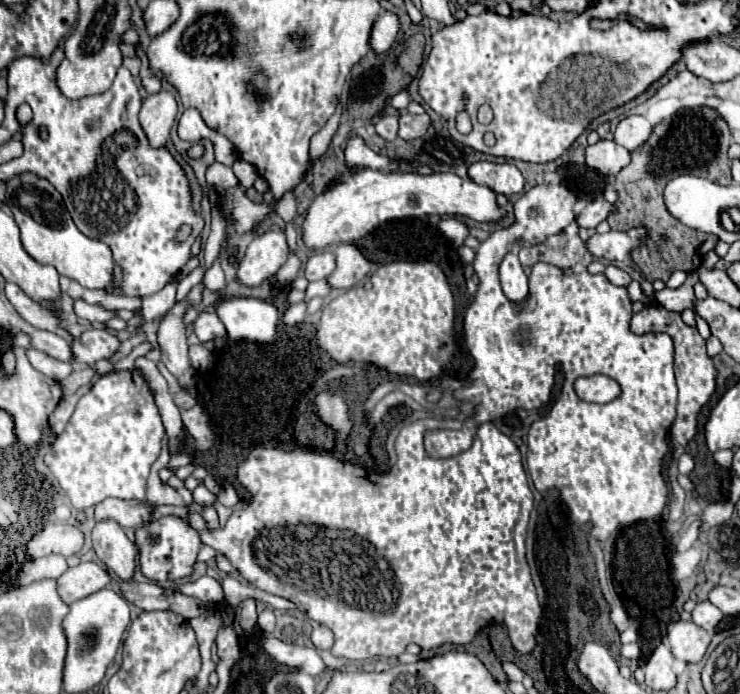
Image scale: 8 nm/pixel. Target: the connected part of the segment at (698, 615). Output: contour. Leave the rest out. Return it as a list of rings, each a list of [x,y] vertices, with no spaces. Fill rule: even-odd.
[[[709,600],[699,602],[699,604],[693,608],[691,616],[693,616],[693,622],[695,622],[697,626],[705,628],[707,632],[713,632],[715,626],[723,620],[723,612],[721,612],[717,606],[713,606]]]

